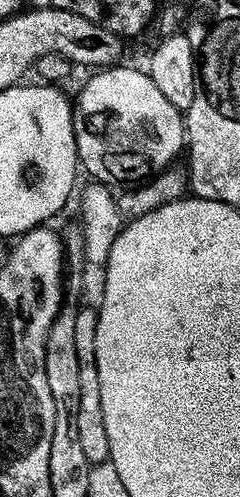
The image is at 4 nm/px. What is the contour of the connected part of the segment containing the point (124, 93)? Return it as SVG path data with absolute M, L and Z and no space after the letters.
M106 66L78 92L73 101L74 137L78 143L78 162L91 172L95 181L114 186L130 186L135 182L153 178L175 163L178 151L187 143L183 113L160 92L160 86L151 78L149 71L123 66Z

